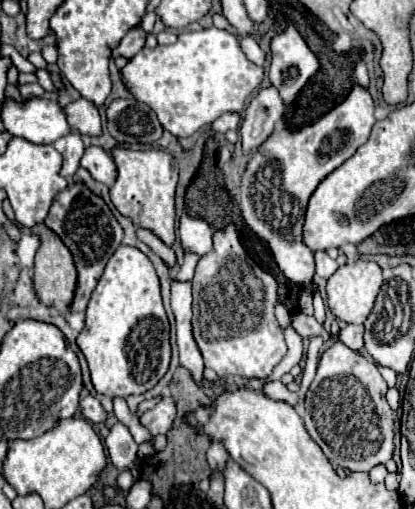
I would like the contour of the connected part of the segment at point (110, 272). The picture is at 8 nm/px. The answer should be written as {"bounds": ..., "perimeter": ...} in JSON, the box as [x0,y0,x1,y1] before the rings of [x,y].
{"bounds":[78,246,170,394],"perimeter":[[[118,246],[100,276],[86,308],[86,322],[78,334],[78,348],[86,356],[98,394],[144,394],[166,374],[170,364],[170,324],[162,306],[160,280],[146,254],[132,246]]]}

